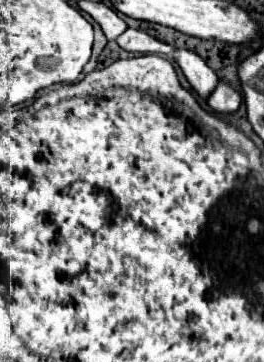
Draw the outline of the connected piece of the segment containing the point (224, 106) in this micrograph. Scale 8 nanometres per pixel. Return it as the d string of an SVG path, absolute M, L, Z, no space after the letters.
M226 78L218 80L218 86L214 88L214 92L208 98L208 104L214 112L218 114L230 114L236 112L238 106L242 102L242 96L236 88L232 88L232 84Z

